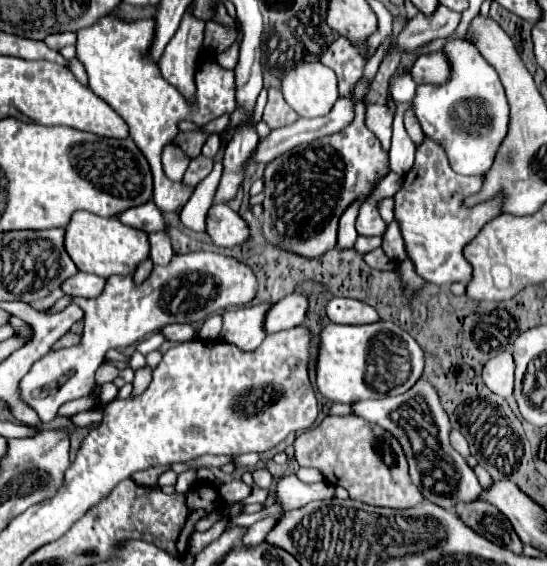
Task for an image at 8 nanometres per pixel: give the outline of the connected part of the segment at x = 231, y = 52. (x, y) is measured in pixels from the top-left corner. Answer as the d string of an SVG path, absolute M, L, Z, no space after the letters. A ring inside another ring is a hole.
M237 20L236 23L239 29L237 40L228 49L216 56L217 62L226 69L234 69L239 59L239 49L242 41L242 30Z

